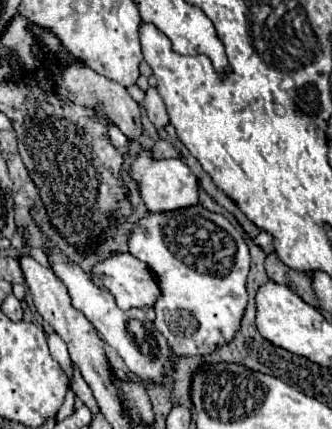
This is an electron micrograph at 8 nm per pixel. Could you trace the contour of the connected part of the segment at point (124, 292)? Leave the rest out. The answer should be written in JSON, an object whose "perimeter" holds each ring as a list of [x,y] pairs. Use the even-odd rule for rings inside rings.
{"perimeter":[[[129,253],[105,259],[103,263],[95,265],[93,273],[95,273],[95,277],[101,277],[103,285],[115,295],[115,301],[123,311],[127,311],[131,307],[153,307],[155,299],[159,299],[159,283],[155,283],[155,275],[151,275],[151,271],[147,271],[147,265],[143,261],[135,259]]]}

